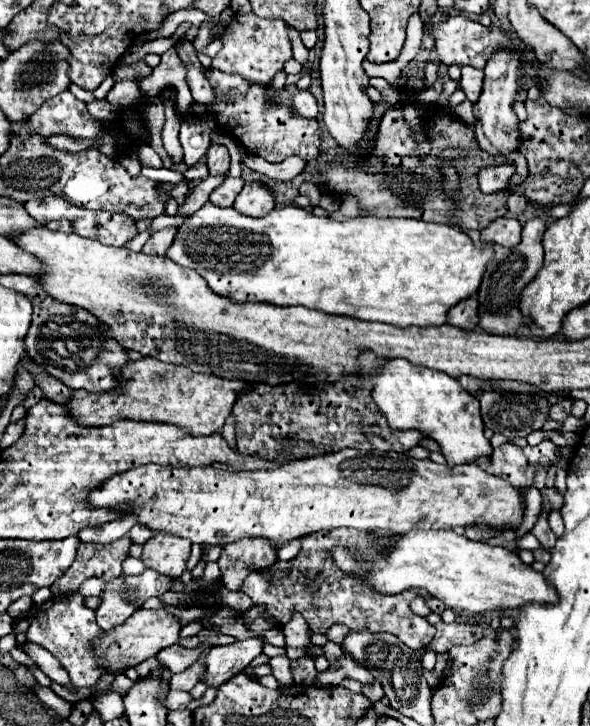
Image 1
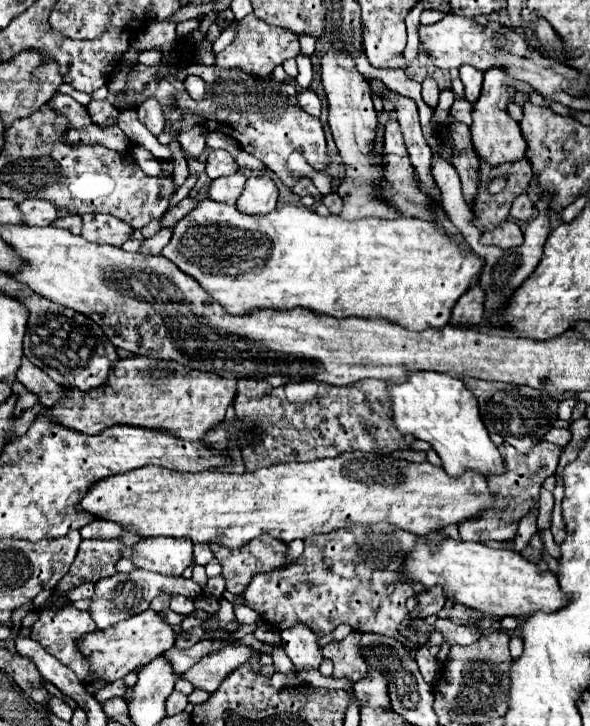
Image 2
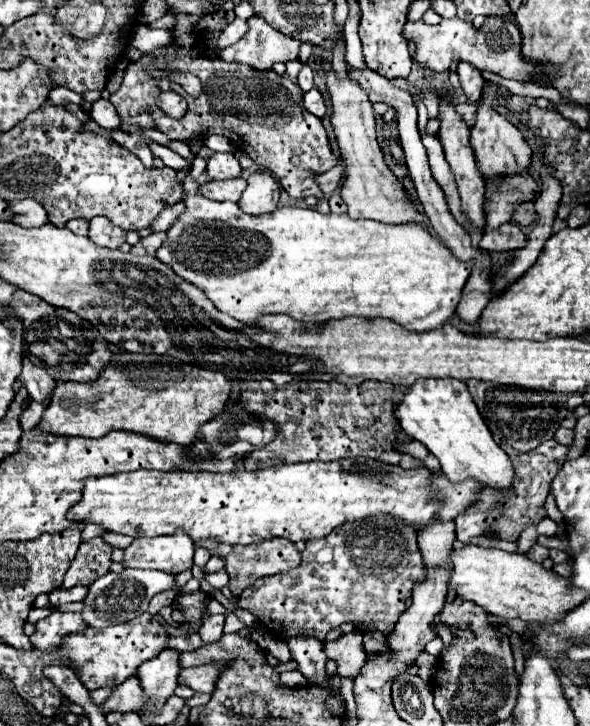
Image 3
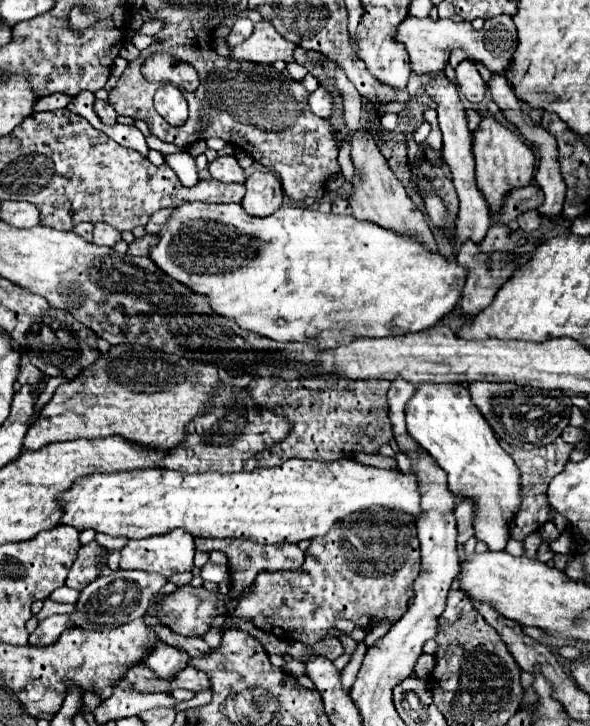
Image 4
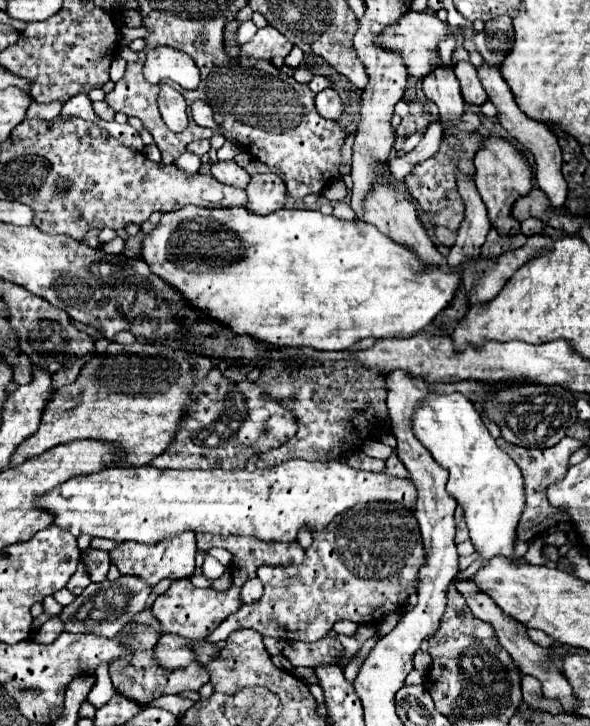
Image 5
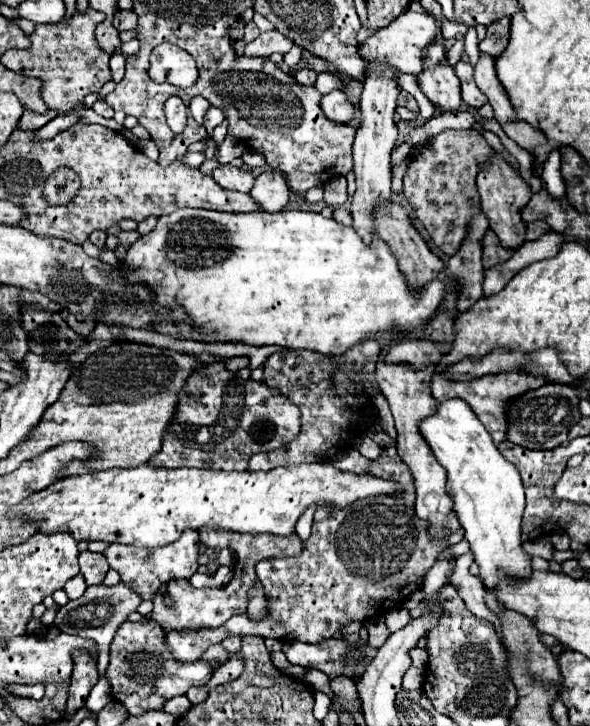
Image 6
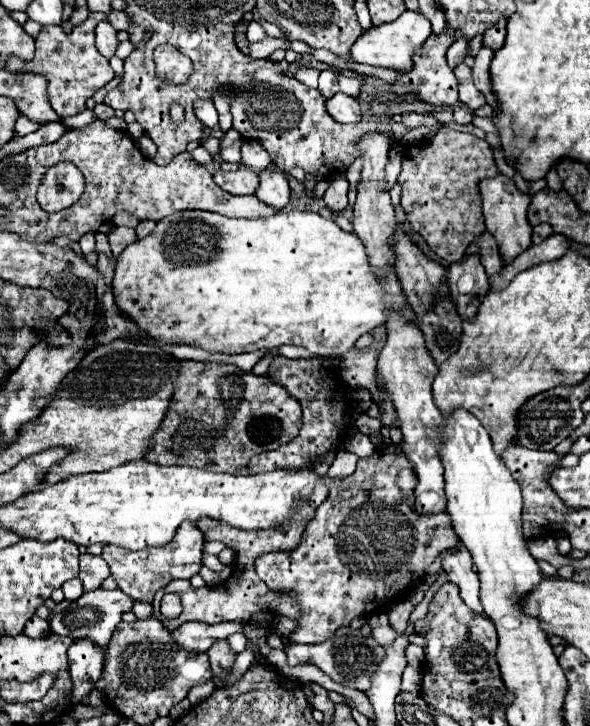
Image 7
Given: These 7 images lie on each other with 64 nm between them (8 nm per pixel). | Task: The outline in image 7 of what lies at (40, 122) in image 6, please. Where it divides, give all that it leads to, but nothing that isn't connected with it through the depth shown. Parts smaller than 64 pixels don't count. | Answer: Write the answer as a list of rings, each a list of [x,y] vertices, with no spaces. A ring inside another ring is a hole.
[[[20,116],[16,122],[16,128],[14,128],[14,136],[26,136],[38,128],[40,128],[40,124],[32,124],[30,120],[24,120],[24,116]]]

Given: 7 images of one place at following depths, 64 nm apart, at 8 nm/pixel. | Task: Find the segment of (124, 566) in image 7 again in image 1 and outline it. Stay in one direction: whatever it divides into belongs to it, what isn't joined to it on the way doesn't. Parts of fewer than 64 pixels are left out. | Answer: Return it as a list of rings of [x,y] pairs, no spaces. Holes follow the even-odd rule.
[[[156,534],[142,546],[144,552],[140,560],[146,568],[152,568],[170,578],[178,578],[186,570],[190,546],[192,542],[188,538]]]

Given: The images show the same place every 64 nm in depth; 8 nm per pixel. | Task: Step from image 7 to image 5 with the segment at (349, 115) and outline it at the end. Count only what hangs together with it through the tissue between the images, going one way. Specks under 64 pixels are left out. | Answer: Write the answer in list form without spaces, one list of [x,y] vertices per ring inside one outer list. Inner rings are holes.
[[[328,88],[316,94],[316,110],[328,120],[340,120],[344,114],[344,102],[336,90]]]

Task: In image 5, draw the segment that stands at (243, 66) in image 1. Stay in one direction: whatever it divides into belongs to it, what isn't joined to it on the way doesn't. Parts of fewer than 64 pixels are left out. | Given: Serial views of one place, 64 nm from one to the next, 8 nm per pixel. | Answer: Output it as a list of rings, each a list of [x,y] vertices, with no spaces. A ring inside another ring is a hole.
[[[266,26],[266,28],[260,28],[250,42],[240,46],[240,56],[272,60],[274,56],[286,58],[290,50],[292,50],[292,42],[286,40],[276,28]]]

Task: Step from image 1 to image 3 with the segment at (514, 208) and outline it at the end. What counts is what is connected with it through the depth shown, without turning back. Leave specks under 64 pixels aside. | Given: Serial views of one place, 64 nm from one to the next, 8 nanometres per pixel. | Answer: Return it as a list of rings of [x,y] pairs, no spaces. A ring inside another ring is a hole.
[[[520,204],[514,212],[514,222],[520,224],[520,226],[530,226],[536,222],[536,210],[534,210],[534,204]]]

